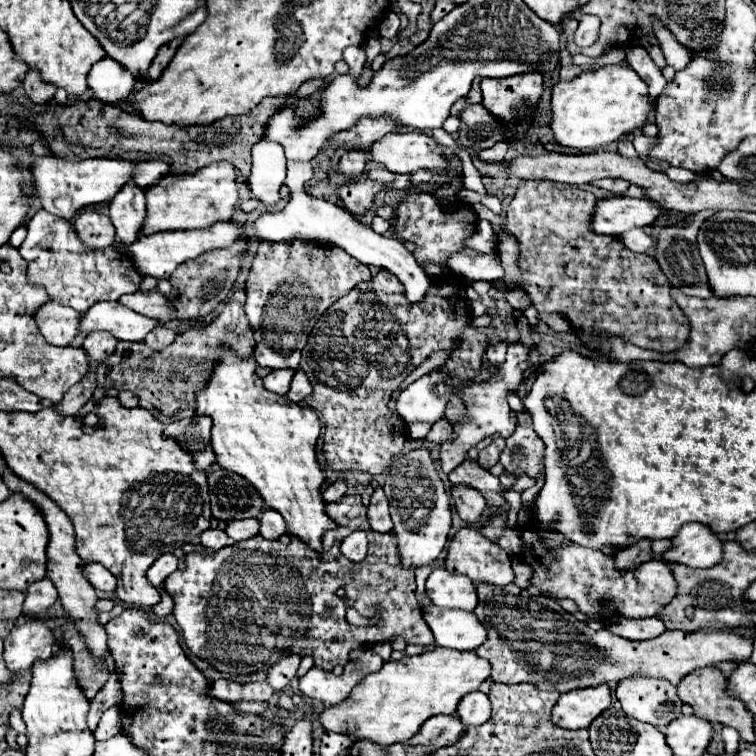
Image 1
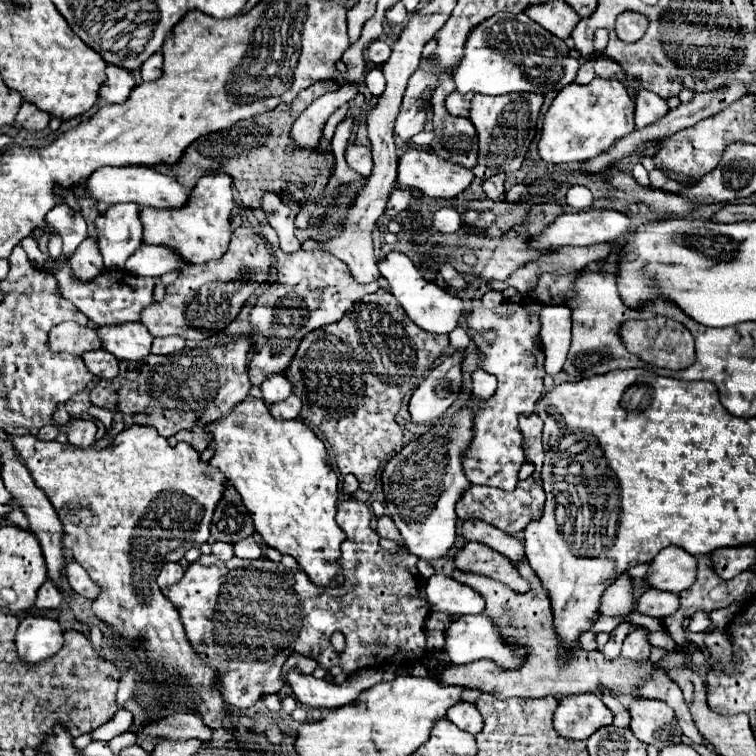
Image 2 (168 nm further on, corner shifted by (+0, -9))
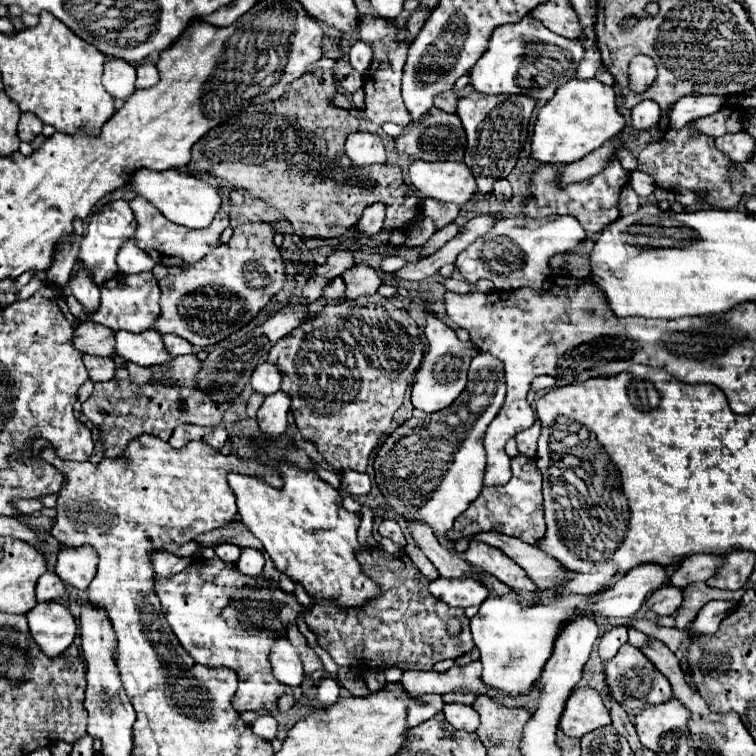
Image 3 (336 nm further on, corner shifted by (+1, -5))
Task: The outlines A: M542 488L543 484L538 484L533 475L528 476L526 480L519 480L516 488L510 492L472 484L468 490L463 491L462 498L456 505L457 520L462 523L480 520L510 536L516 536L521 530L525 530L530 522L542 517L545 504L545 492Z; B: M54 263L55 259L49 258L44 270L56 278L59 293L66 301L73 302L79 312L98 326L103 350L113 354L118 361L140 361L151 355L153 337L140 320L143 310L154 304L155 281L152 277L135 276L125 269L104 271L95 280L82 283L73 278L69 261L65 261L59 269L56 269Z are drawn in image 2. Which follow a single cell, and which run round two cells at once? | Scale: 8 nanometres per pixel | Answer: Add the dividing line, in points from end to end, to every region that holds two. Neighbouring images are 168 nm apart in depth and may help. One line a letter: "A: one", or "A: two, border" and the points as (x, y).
A: one
B: two, border (139, 321), (118, 324), (98, 327)

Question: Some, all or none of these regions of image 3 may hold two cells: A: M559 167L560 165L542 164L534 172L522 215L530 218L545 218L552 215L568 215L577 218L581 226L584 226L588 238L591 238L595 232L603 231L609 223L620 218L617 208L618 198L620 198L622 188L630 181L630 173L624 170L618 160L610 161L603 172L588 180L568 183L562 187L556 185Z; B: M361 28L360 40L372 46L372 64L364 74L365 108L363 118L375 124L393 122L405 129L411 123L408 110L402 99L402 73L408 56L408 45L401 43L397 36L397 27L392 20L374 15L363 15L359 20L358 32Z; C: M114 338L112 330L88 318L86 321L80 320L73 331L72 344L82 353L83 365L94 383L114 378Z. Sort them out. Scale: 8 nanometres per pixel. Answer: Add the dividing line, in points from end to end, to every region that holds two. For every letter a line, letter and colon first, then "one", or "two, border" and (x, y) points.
A: one
B: one
C: two, border (82, 354), (91, 353), (102, 356), (109, 355), (111, 357)

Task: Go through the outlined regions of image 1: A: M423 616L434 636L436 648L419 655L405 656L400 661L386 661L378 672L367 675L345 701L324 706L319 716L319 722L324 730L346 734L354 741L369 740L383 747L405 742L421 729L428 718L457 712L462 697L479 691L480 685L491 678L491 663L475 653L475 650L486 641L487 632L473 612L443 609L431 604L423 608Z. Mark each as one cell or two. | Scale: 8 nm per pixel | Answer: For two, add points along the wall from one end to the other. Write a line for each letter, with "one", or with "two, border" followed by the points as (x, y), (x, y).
A: two, border (437, 646), (456, 649), (474, 651)

